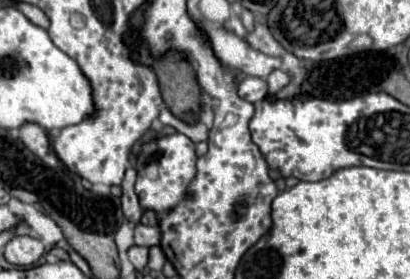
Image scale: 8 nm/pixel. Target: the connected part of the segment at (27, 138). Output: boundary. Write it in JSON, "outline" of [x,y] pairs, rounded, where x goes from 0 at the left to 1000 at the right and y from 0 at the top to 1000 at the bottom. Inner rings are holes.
{"outline":[[[80,441],[51,448],[46,498],[90,563],[110,563],[120,548],[120,534],[124,534],[120,527],[120,491],[115,491],[110,462],[100,462],[100,448],[80,448]]]}

